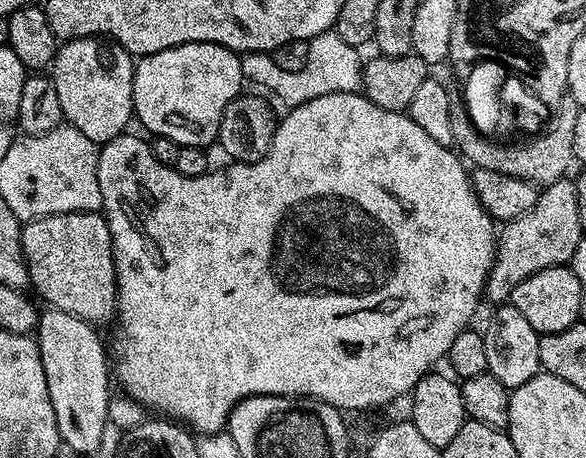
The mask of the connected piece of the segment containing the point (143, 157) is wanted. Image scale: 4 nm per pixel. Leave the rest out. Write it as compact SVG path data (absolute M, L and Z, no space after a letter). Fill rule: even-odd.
M360 91L336 92L335 94L323 94L323 98L311 98L311 102L303 102L298 108L289 108L286 116L280 117L277 129L273 135L271 146L263 158L259 158L253 164L242 164L240 162L230 163L230 168L221 168L204 172L199 178L183 178L168 163L165 164L149 149L145 140L137 136L122 134L106 144L100 145L97 154L97 173L99 174L99 190L101 191L100 207L107 226L111 230L111 242L113 243L113 261L115 262L115 274L117 275L117 295L119 297L119 328L113 336L113 348L111 344L111 372L119 383L125 387L125 392L133 400L154 408L154 413L165 418L172 418L182 425L188 426L197 434L212 434L222 431L226 427L229 415L233 407L240 400L246 400L252 396L303 396L314 400L322 400L331 406L340 408L346 413L365 412L368 408L381 408L400 396L408 397L413 387L423 379L427 373L434 371L437 364L448 357L451 344L459 334L470 327L469 319L477 312L477 303L482 303L485 294L485 283L489 277L489 271L493 265L493 255L497 252L498 233L493 232L495 221L492 216L483 210L479 198L473 189L470 169L466 161L452 147L435 142L435 138L429 137L421 127L404 111L394 110L388 112L375 102L371 102Z

